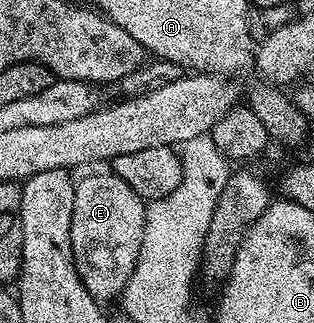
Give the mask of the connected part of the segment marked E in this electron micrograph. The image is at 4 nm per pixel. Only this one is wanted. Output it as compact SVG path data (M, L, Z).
M116 175L86 176L75 183L70 245L74 255L74 264L78 268L78 275L81 276L82 283L99 301L106 302L109 296L117 297L126 287L140 252L140 242L144 238L147 207L147 201L141 200L136 190L132 190L128 182L124 182Z

